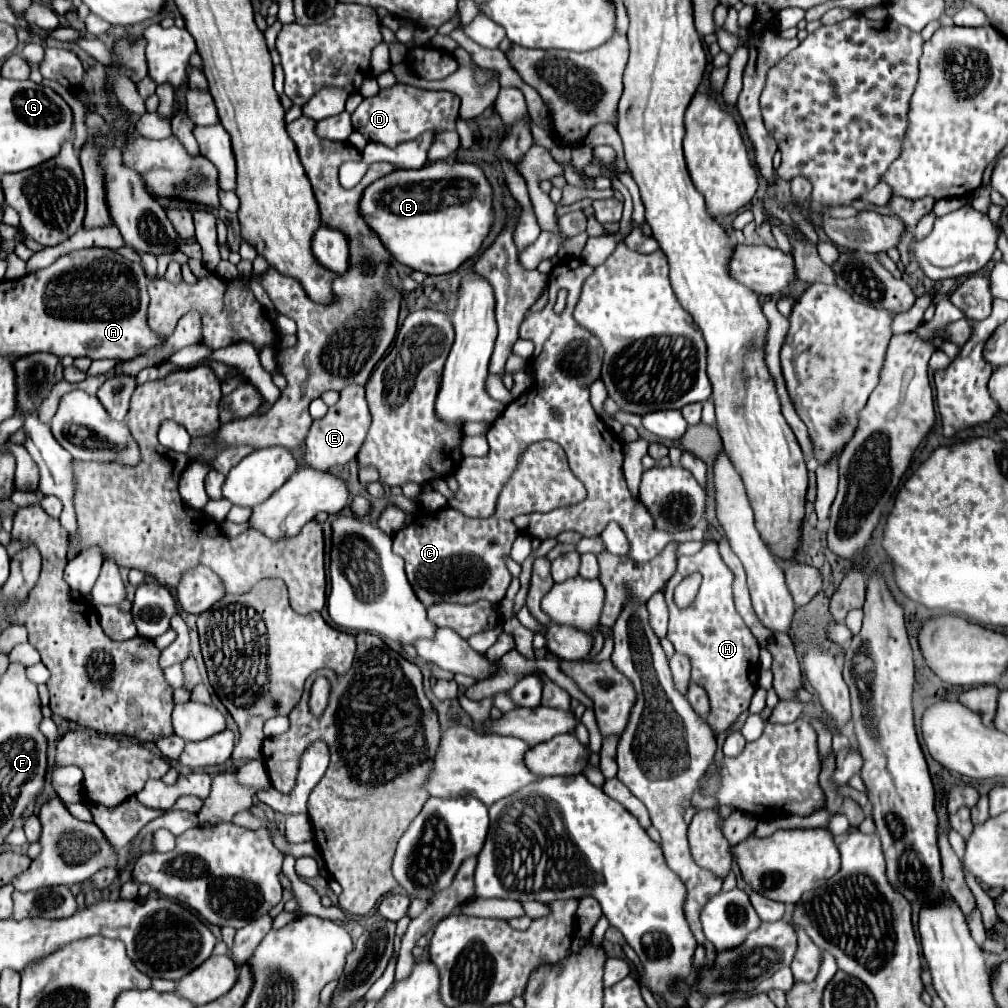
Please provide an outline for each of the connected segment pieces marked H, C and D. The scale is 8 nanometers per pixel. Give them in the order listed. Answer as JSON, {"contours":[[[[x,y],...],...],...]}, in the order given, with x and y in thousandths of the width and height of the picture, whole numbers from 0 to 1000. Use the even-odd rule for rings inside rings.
{"contours":[[[[703,537],[693,549],[676,553],[672,566],[664,574],[658,590],[664,602],[662,634],[668,638],[672,648],[678,648],[686,654],[686,674],[689,674],[689,678],[693,678],[701,686],[705,695],[705,709],[701,711],[701,715],[709,727],[715,727],[731,713],[733,707],[743,703],[753,672],[749,670],[753,666],[753,640],[735,614],[733,606],[729,604],[727,568],[717,559],[711,547],[711,539]],[[686,568],[695,568],[697,576],[688,602],[676,606],[668,598],[668,584]]],[[[535,438],[515,451],[511,467],[493,493],[489,511],[469,515],[447,503],[416,511],[390,531],[390,547],[402,555],[404,574],[422,602],[432,598],[469,600],[477,594],[493,600],[507,578],[501,553],[513,533],[509,515],[519,509],[549,507],[578,495],[580,483],[566,469],[561,447],[551,438]]],[[[390,84],[388,88],[378,88],[372,96],[360,98],[350,112],[350,126],[362,138],[392,146],[400,140],[412,138],[422,130],[449,130],[453,122],[455,98],[445,90],[424,90],[408,84]]]]}

